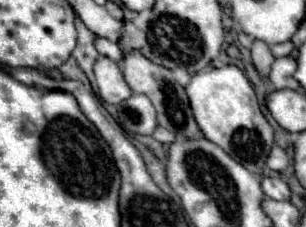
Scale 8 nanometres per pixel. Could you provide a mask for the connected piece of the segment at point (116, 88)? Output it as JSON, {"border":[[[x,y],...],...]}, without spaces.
{"border":[[[100,56],[94,64],[94,74],[96,74],[96,84],[98,84],[98,94],[104,102],[108,104],[120,104],[132,96],[132,90],[128,88],[122,70],[116,62],[112,62],[106,56]]]}

